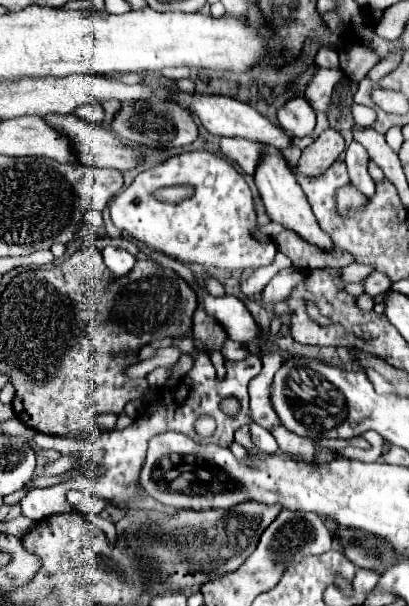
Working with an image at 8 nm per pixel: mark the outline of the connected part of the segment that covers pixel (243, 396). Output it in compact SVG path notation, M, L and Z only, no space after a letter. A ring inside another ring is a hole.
M205 352L193 353L195 364L193 368L185 374L175 390L171 392L171 396L167 400L161 400L157 406L149 406L145 408L139 418L133 420L133 424L121 432L101 432L95 434L91 438L83 438L81 442L69 440L69 438L55 438L55 436L47 436L47 434L39 434L37 436L37 446L45 448L45 446L53 446L55 450L59 450L61 454L69 454L69 452L79 452L79 466L87 468L81 476L73 478L75 488L81 486L91 486L95 488L93 492L99 498L105 498L109 502L127 502L127 498L135 496L137 492L137 476L141 470L141 464L145 460L145 452L147 452L147 442L153 438L153 434L165 432L165 430L177 430L183 432L187 436L191 436L193 440L201 442L201 440L209 440L213 444L219 446L229 446L229 442L233 440L233 432L237 428L241 428L243 424L249 424L249 396L247 396L247 384L251 382L251 378L255 378L261 372L261 360L259 356L247 356L241 362L225 362L227 368L227 376L223 380L219 380L215 376L215 368L211 364L209 354ZM225 398L235 398L239 402L239 412L235 416L227 416L221 410L221 402ZM199 416L213 416L217 422L217 430L213 436L203 438L195 432L195 422ZM95 466L101 466L103 472L95 478L95 482L91 480L95 474Z

